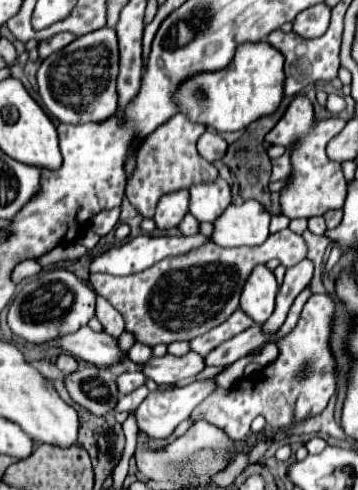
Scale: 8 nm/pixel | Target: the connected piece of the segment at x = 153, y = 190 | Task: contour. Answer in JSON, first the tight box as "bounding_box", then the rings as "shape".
{"bounding_box":[126,114,218,218],"shape":[[[176,114],[172,116],[172,120],[160,124],[160,128],[156,128],[156,132],[152,132],[142,142],[138,150],[136,170],[126,184],[126,196],[140,216],[152,218],[156,212],[156,204],[164,194],[188,190],[192,184],[218,180],[218,168],[212,162],[204,160],[196,150],[196,144],[204,132],[206,128],[202,124],[192,124],[186,116]]]}

